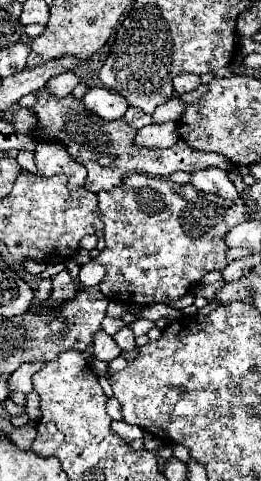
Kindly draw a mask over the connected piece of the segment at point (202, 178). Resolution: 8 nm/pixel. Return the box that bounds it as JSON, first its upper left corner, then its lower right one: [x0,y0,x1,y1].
[191,169,237,197]

